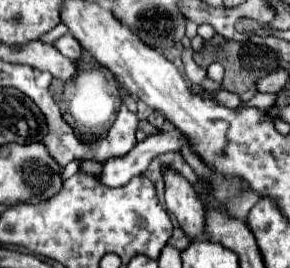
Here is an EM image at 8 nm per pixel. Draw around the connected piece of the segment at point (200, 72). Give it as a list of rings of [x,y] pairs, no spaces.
[[[187,48],[187,50],[181,54],[181,60],[183,60],[183,66],[185,66],[185,74],[187,74],[187,78],[189,78],[193,84],[201,84],[203,90],[219,90],[219,84],[213,82],[213,80],[209,80],[209,78],[207,78],[207,72],[193,62],[193,58],[191,58],[191,48]]]

